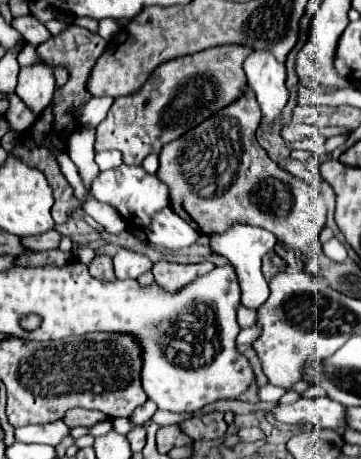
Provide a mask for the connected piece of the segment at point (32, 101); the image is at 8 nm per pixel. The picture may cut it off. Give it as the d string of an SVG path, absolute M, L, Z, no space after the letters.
M46 66L20 68L16 94L32 110L34 116L42 114L42 110L46 110L50 106L52 94L54 94L52 72Z

